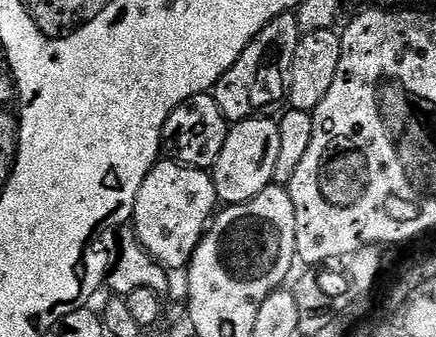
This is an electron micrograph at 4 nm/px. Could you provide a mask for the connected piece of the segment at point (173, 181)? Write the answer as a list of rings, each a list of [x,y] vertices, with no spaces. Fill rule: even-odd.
[[[159,159],[152,171],[148,171],[136,195],[132,228],[142,248],[163,269],[182,271],[189,266],[190,256],[202,241],[202,234],[206,232],[219,205],[214,178],[207,170]]]

